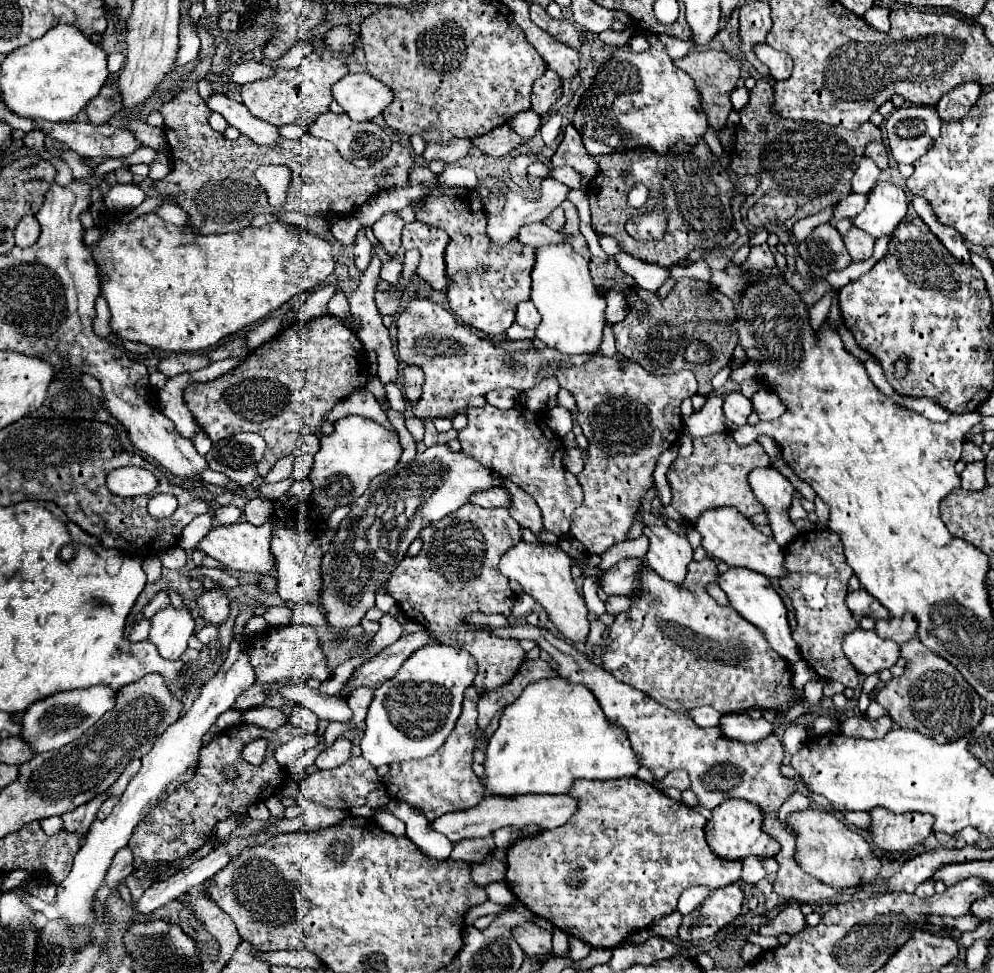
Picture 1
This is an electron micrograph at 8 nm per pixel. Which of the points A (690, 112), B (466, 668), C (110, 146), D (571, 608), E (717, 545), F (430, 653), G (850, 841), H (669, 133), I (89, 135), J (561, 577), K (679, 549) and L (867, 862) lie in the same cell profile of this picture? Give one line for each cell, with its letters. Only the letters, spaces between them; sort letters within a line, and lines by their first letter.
A H
B F
C I
D J
E
G L
K

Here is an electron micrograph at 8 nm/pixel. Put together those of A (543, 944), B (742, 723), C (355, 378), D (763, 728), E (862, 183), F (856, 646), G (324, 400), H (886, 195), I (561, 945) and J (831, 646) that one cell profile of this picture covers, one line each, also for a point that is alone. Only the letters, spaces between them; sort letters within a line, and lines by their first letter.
A
B D
C G
E
F
H
I
J

